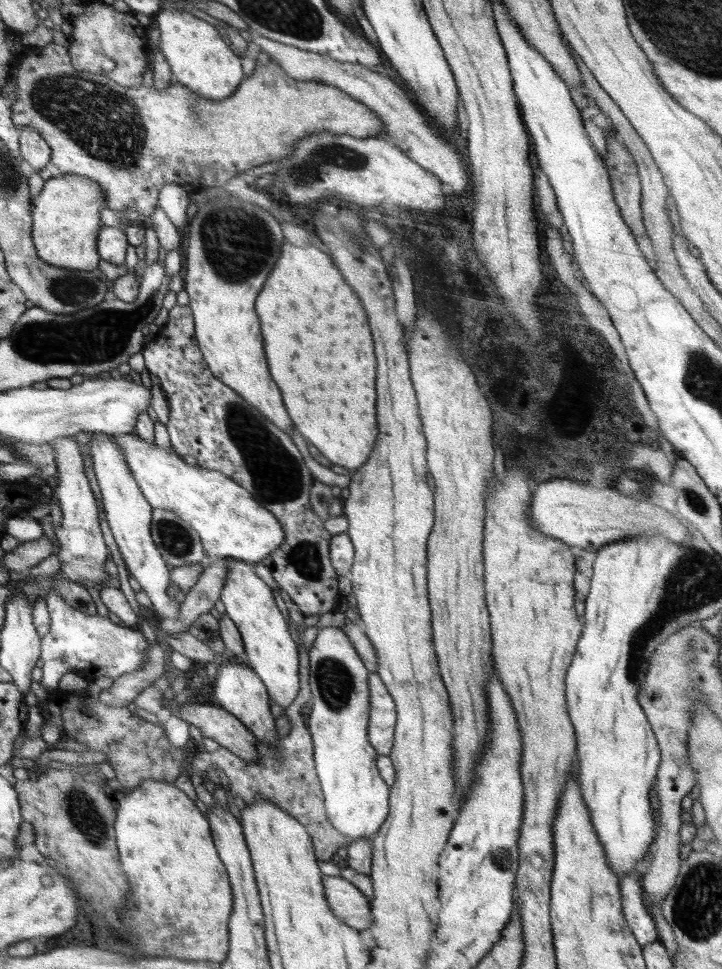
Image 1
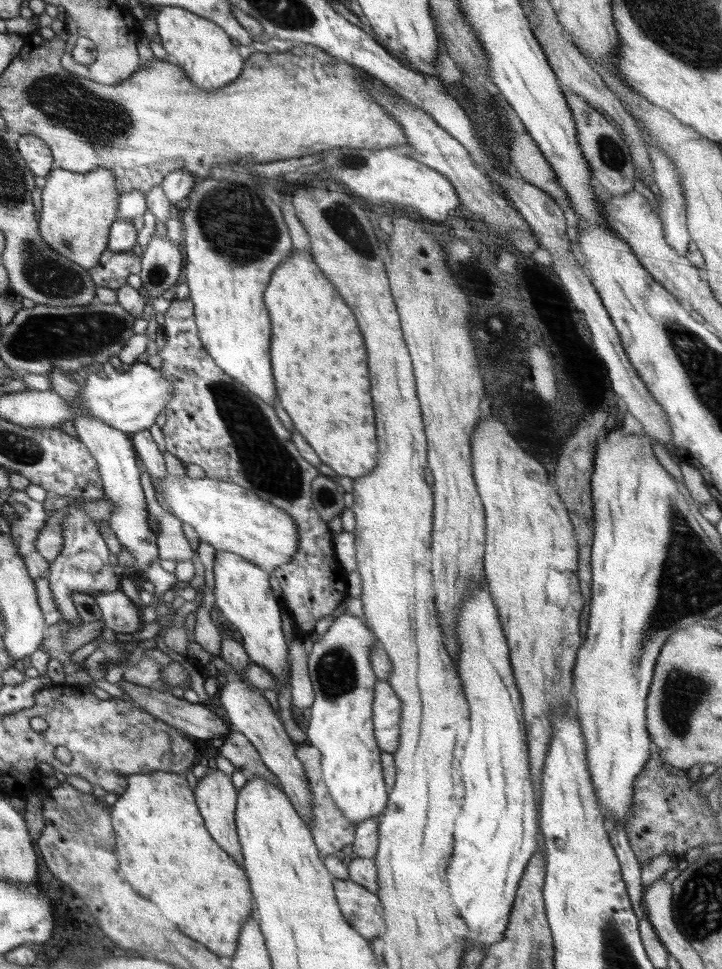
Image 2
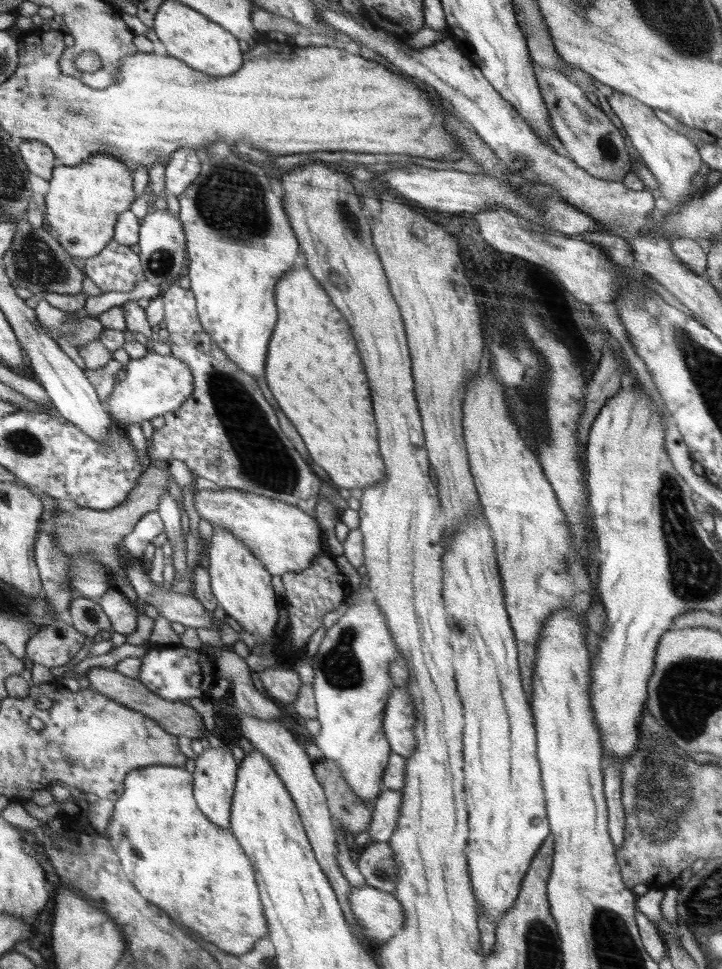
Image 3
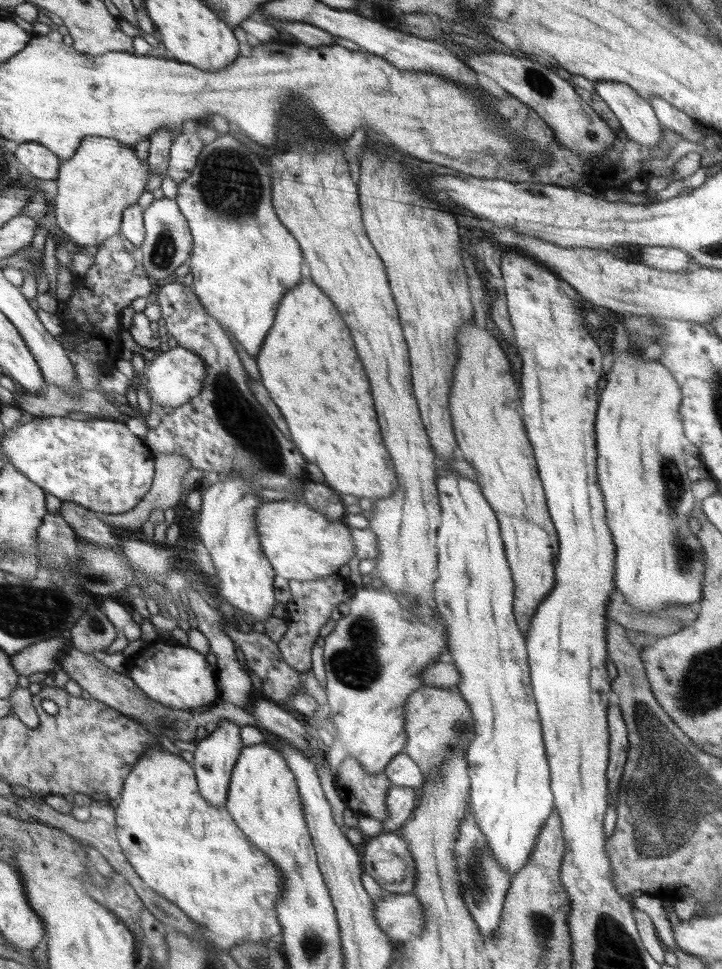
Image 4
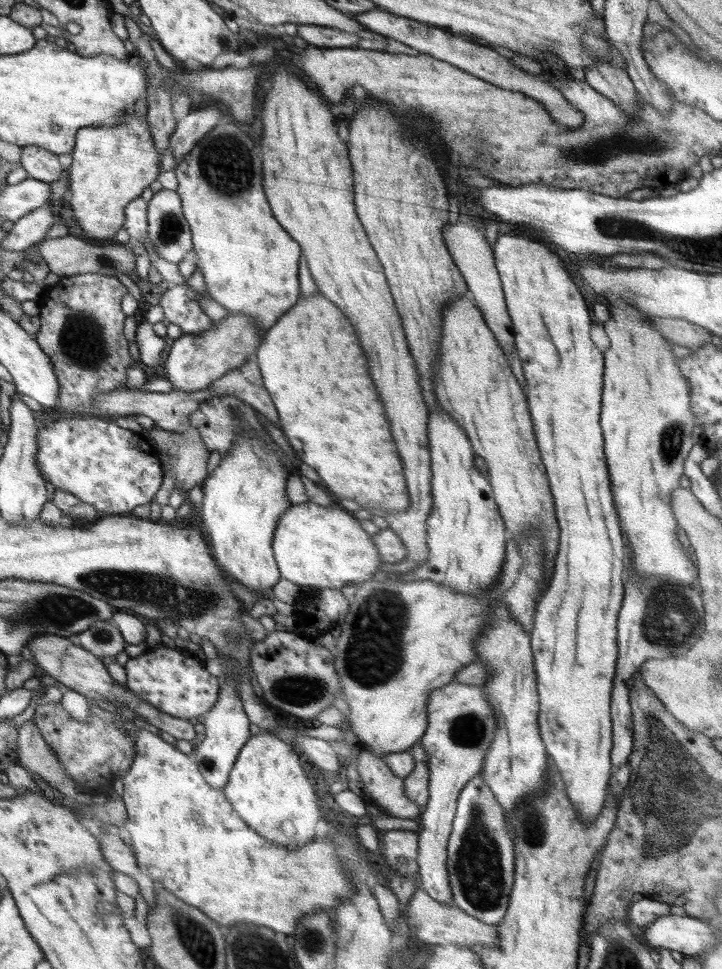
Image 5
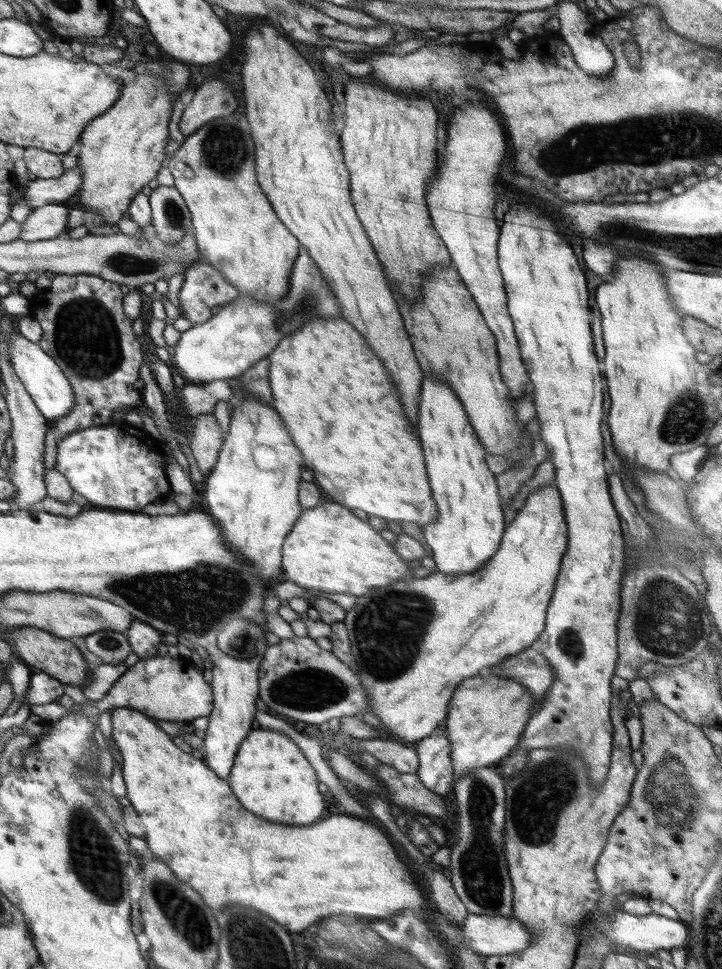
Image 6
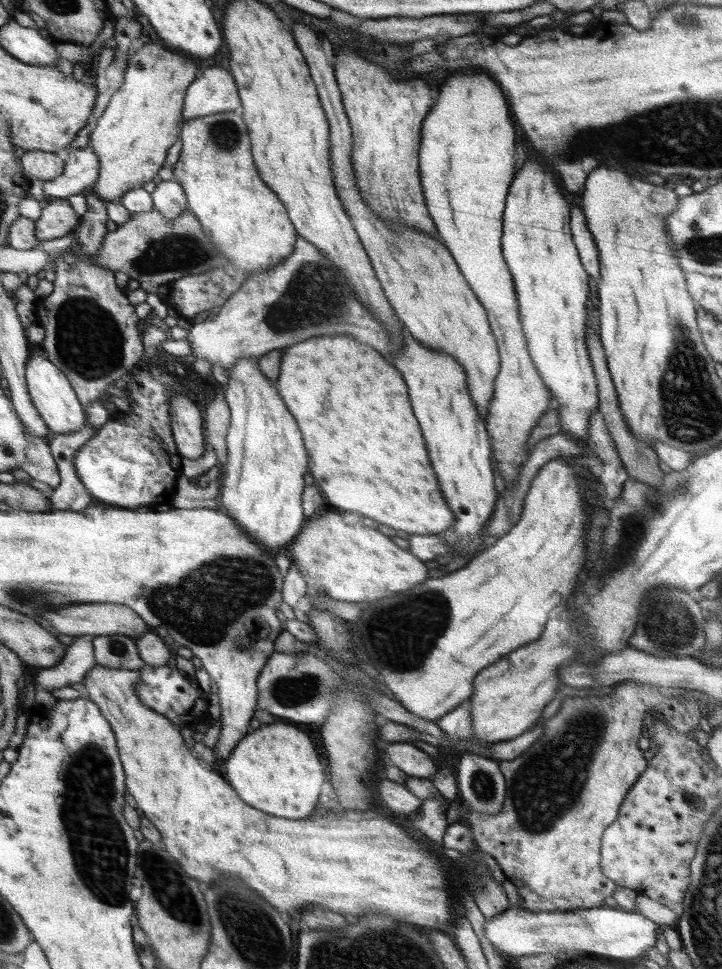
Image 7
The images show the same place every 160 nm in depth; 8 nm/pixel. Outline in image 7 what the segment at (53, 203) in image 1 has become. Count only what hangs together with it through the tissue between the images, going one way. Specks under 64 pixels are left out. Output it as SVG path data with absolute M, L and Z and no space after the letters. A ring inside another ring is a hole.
M146 43L127 63L125 79L112 95L103 116L90 134L89 145L98 158L98 175L93 192L106 203L118 201L129 190L140 188L158 174L168 148L178 140L178 126L182 122L182 108L186 103L187 88L196 78L196 66L184 56L178 56L157 43Z

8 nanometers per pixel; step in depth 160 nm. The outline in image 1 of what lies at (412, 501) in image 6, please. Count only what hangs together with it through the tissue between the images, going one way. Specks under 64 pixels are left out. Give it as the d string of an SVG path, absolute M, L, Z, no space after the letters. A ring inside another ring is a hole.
M284 244L284 256L280 256L280 264L276 264L276 272L272 272L272 280L268 280L268 288L258 294L256 300L256 314L260 320L264 320L264 340L268 340L268 360L272 360L272 376L276 376L276 384L284 388L284 404L288 404L288 412L292 412L292 420L296 420L296 430L304 434L330 462L346 467L351 473L370 459L370 452L376 444L378 428L376 428L376 412L374 412L374 402L376 402L376 392L374 392L374 378L376 378L376 356L374 356L374 344L368 328L366 314L362 310L362 304L358 302L356 294L352 288L344 282L342 274L336 270L332 264L332 258L324 252L320 252L314 246L294 246L294 244Z

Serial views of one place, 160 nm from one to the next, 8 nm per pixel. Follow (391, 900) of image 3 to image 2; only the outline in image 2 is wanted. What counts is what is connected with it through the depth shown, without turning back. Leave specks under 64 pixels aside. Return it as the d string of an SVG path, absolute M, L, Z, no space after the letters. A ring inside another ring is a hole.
M334 879L334 887L343 916L352 929L355 929L356 932L359 932L363 937L367 937L368 939L373 939L384 934L387 928L387 921L383 917L384 908L378 895L350 879Z

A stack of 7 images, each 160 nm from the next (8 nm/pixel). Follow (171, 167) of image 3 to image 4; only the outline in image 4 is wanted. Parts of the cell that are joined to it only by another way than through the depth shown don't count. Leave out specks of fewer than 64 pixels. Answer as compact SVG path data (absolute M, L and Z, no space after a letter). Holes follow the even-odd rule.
M193 131L191 134L180 132L173 138L169 150L169 165L166 176L173 178L178 184L188 178L196 166L197 156L204 144Z

